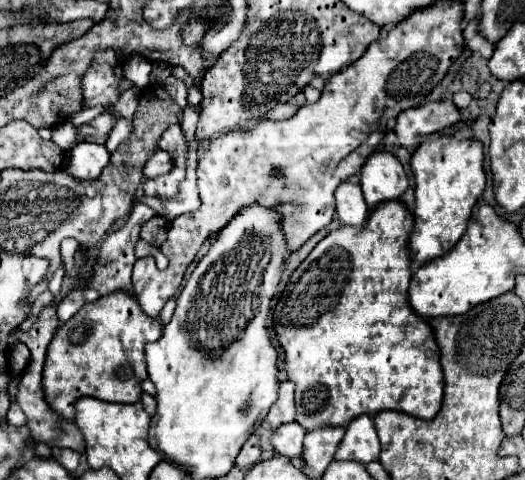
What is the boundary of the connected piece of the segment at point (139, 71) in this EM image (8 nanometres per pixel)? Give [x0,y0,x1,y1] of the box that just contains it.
[123,54,151,88]

